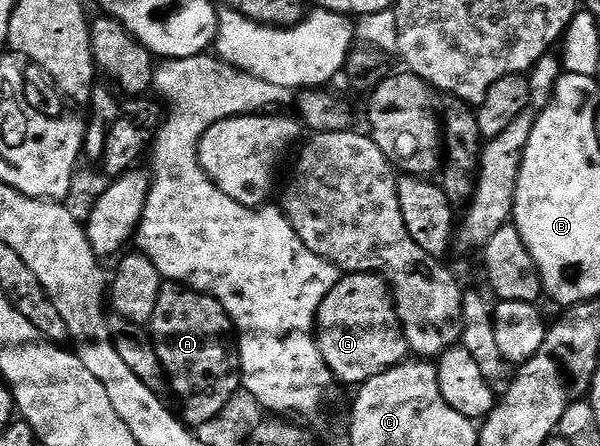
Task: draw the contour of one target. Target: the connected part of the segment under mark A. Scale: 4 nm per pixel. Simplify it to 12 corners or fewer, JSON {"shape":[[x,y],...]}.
{"shape":[[164,283],[149,335],[183,423],[241,388],[221,302]]}

